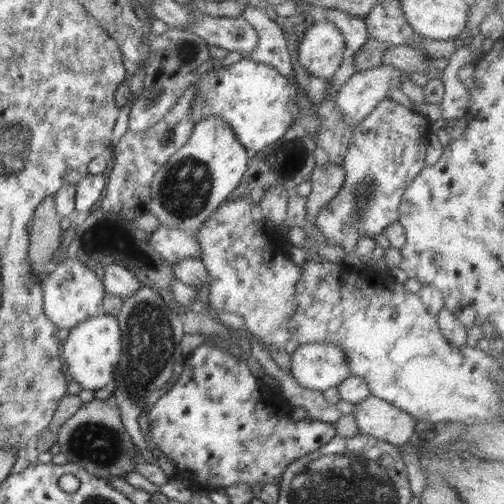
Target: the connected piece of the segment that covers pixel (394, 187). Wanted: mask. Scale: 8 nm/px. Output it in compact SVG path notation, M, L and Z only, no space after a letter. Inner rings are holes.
M391 98L382 100L370 115L360 122L353 130L350 146L345 152L341 167L344 169L344 186L340 192L320 210L315 224L324 233L324 236L333 242L334 246L340 246L352 254L356 250L356 243L363 236L378 236L393 222L398 221L399 206L408 185L425 167L425 154L431 140L430 121L412 110L408 110L402 104L392 101Z

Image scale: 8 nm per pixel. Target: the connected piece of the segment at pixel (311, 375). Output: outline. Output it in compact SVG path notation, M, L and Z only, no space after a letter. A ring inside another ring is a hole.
M337 344L300 345L291 355L289 373L304 388L325 391L352 375L347 356Z

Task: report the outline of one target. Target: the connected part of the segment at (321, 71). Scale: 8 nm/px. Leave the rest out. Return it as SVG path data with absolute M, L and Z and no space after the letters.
M325 22L312 23L298 49L298 63L314 77L330 80L343 62L344 37L335 24Z

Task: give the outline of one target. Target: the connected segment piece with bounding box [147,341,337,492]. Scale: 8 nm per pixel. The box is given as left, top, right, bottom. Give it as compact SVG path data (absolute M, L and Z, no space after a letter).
M204 342L186 356L177 381L155 402L147 415L149 433L157 448L175 464L177 471L173 477L189 482L192 490L198 488L210 492L236 484L252 487L255 484L279 485L283 472L292 461L314 452L337 434L335 423L322 422L308 416L290 422L290 412L280 414L284 406L280 402L276 402L276 408L256 408L261 380L248 369L246 363L246 360L228 353L220 345Z

